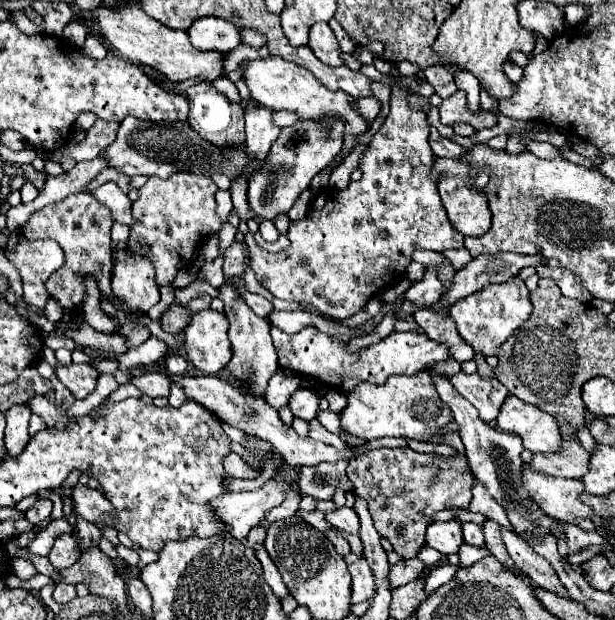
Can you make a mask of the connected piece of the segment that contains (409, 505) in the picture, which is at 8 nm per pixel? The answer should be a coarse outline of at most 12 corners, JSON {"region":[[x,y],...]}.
{"region":[[366,450],[348,462],[380,536],[416,558],[432,516],[472,498],[464,456]]}

